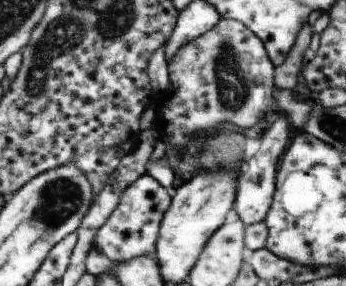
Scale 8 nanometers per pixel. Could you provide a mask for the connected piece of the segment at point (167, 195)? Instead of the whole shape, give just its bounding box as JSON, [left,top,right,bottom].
[94,175,172,262]

